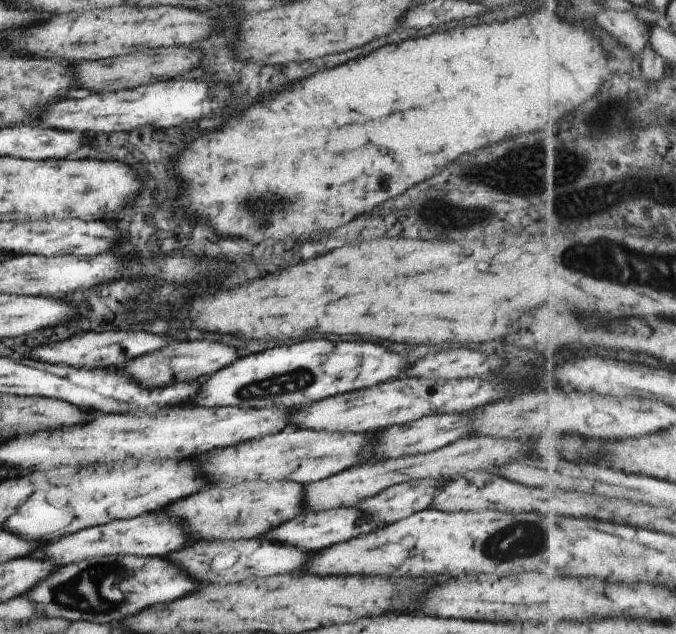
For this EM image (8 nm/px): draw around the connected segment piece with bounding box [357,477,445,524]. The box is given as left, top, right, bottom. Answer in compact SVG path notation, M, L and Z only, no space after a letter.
M443 477L435 479L411 480L385 488L377 496L365 498L357 504L357 510L373 518L377 524L391 524L401 518L411 516L411 512L427 508L437 488L441 488Z

